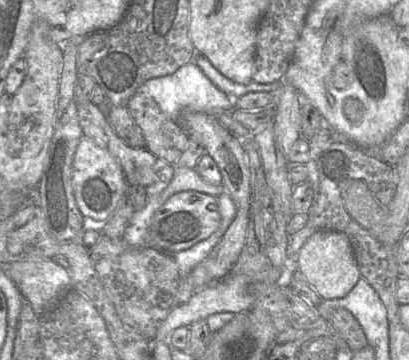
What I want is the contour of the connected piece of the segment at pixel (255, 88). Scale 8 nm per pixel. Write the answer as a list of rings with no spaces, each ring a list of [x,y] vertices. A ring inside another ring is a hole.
[[[196,53],[192,60],[205,76],[222,92],[231,98],[239,98],[249,92],[271,92],[276,94],[281,83],[260,84],[251,81],[248,84],[240,84],[232,81],[220,73],[206,57]]]

